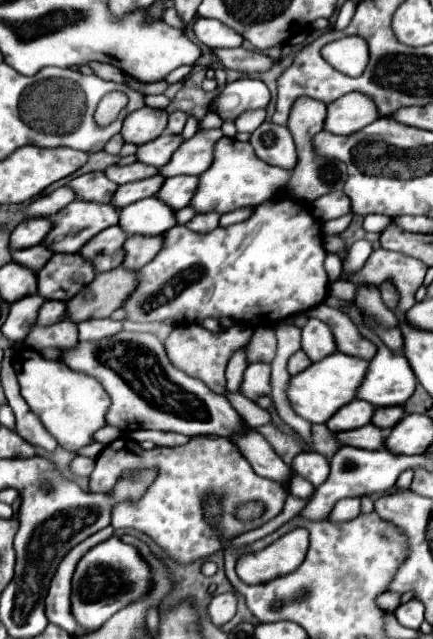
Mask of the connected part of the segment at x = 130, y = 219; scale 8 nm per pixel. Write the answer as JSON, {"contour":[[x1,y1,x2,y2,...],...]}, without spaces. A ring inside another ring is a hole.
{"contour":[[157,196,139,200,119,212,119,226,131,234,163,234,177,226,175,212]]}

